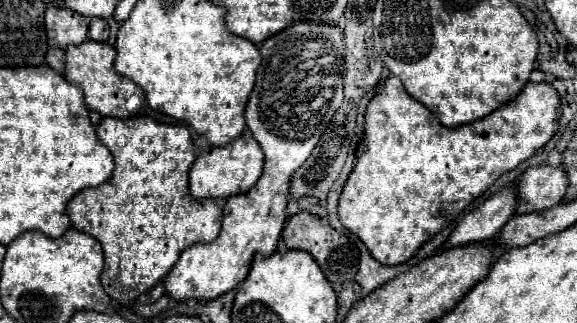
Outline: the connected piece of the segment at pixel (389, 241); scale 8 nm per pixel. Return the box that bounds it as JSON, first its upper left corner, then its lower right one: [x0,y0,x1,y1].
[340,76,560,264]

